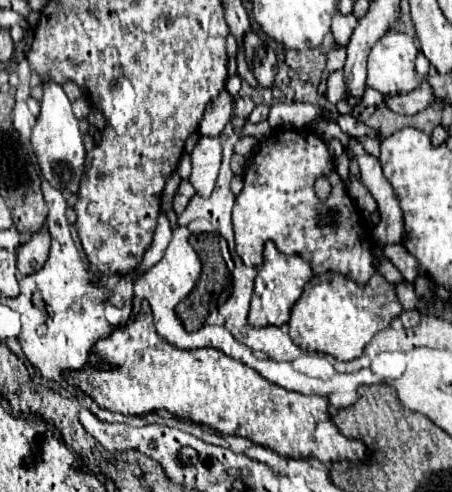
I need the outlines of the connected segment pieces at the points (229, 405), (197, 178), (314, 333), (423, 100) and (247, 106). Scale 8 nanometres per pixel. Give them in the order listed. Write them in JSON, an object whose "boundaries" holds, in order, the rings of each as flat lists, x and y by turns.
{"boundaries":[[[144,302,138,316,132,316,126,326,116,328,108,338,102,338,96,342,94,352,100,354,106,362,116,364,114,370,80,370,80,372,66,372,68,384,82,388,98,406,120,412,126,416,142,416,148,412,154,412,158,408,168,410,170,414,192,420,204,426,210,426,218,430,220,434,232,434,232,436,244,436,252,440,254,444,266,446,280,456,286,458,318,458,320,462,338,462,338,460,364,460,368,454,368,448,360,440,352,440,340,434,340,430,334,426,334,422,328,416,328,398,326,396,304,396,300,392,288,392,278,384,268,382,264,376,260,376,250,366,226,356,224,352,216,348,198,348,198,350,180,350,166,340,158,336,154,330,152,310]],[[200,136,196,148,190,154,192,158,192,174,190,182,196,188,196,192,204,198,208,198,216,186,220,160,222,160,222,142,220,138]],[[326,272,314,276,312,282,308,280,302,296,294,304,288,320,290,338,304,352,322,352,336,360,354,360,362,356,372,336,386,330,400,312,402,304,396,298,396,290,382,274,376,272,366,286,358,286,342,274]],[[426,80,420,84,420,88,416,88,416,92,384,98,384,102,390,110,394,110,398,114,406,114,406,116,414,116,414,114,426,110,434,100,436,100,434,90]],[[248,96,246,98,236,98,236,102,234,102,234,114,238,118,248,118,252,108,254,108,254,102]]]}

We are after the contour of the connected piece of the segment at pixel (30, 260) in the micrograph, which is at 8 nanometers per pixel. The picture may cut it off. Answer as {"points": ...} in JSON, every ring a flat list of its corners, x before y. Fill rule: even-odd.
{"points":[[42,228,18,248,18,272,22,276,38,272,48,260,48,250,50,250,50,234,46,228]]}

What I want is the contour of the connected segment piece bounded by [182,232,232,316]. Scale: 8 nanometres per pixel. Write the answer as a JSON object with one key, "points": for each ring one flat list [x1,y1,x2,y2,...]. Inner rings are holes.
{"points":[[216,232,206,234,192,234,190,244,198,252,202,262,200,278,190,292,190,296,182,302,182,314,202,314,208,316,222,300,226,300,232,294,232,280,230,270,226,268,226,262,220,254,220,236]]}

